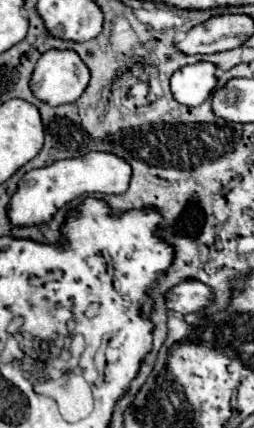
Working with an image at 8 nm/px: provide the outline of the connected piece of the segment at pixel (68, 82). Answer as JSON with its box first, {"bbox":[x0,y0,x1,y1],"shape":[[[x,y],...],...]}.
{"bbox":[32,49,90,105],"shape":[[[72,49],[46,51],[32,73],[32,93],[50,105],[76,101],[90,81],[90,69]]]}

